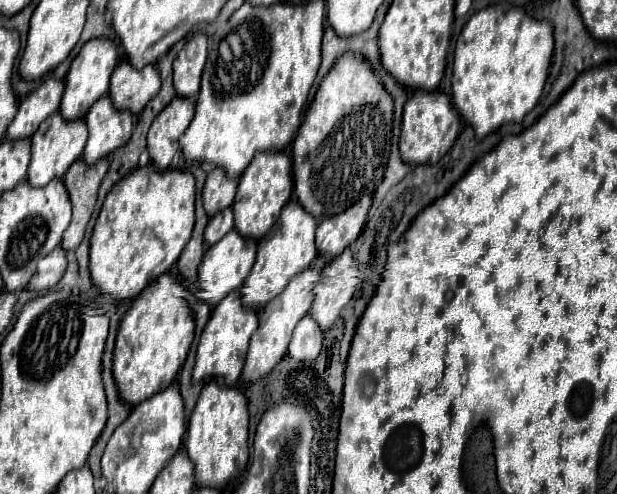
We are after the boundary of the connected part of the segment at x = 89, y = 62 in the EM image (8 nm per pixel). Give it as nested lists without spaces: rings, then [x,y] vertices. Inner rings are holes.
[[[91,39],[83,45],[83,49],[73,59],[71,69],[65,77],[65,93],[63,93],[63,101],[61,101],[61,109],[59,109],[63,119],[67,119],[67,121],[83,119],[87,115],[89,107],[99,97],[107,95],[109,79],[111,79],[115,65],[117,65],[117,47],[111,39]]]

